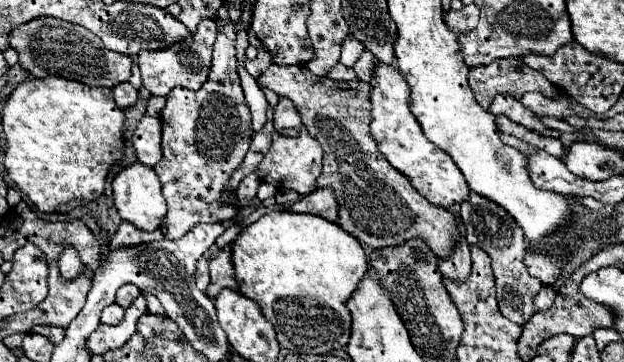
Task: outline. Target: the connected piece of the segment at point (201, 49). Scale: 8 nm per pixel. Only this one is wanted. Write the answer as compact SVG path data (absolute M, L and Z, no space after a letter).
M207 17L199 23L197 31L193 37L189 37L183 43L175 43L169 49L163 51L145 51L137 55L137 63L141 69L141 79L143 87L151 95L167 95L175 87L185 87L191 91L197 91L205 81L207 73L211 67L211 53L213 53L213 43L215 43L215 19Z

